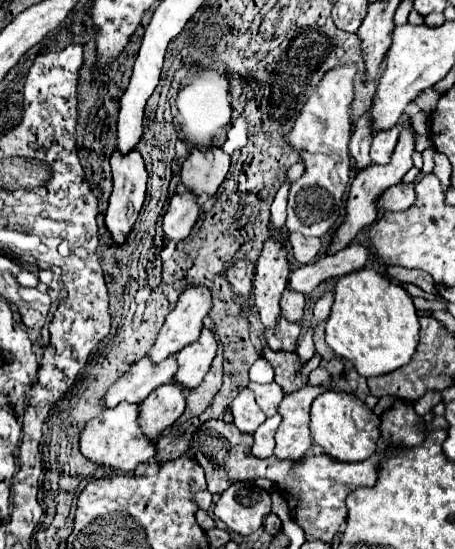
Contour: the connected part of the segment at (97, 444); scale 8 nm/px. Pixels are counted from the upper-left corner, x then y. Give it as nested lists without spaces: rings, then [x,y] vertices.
[[[120,403],[114,409],[106,409],[94,419],[90,419],[80,433],[78,445],[80,445],[80,453],[88,461],[122,473],[132,471],[140,463],[150,463],[156,455],[156,445],[144,441],[144,437],[140,437],[140,431],[136,429],[136,405],[128,405],[128,403]]]

